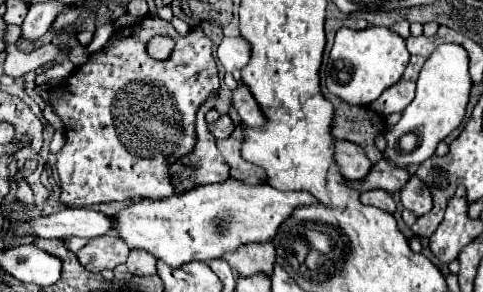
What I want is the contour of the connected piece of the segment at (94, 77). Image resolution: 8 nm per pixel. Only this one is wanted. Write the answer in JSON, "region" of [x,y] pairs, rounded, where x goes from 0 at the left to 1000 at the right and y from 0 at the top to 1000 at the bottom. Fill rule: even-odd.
{"region":[[[300,58],[292,79],[284,86],[267,86],[267,92],[251,92],[242,99],[230,134],[217,147],[213,168],[205,168],[201,182],[188,182],[180,216],[155,229],[155,243],[122,291],[110,305],[81,305],[72,298],[72,318],[97,353],[106,360],[106,373],[114,380],[118,401],[126,401],[130,428],[135,428],[135,497],[130,510],[118,524],[118,592],[122,592],[122,620],[126,620],[126,695],[135,695],[139,709],[184,709],[197,695],[226,695],[226,688],[284,688],[284,682],[300,682],[300,675],[354,675],[358,634],[354,634],[354,599],[350,599],[350,565],[362,558],[366,545],[375,545],[379,531],[387,531],[391,517],[400,517],[404,503],[404,394],[412,380],[412,366],[453,305],[453,264],[449,264],[449,223],[445,202],[437,188],[437,140],[433,127],[416,106],[416,99],[395,99],[387,120],[371,120],[358,86],[350,72],[325,65],[325,58]],[[317,120],[350,120],[362,140],[362,168],[358,188],[346,209],[321,209],[304,188],[300,175],[300,147],[317,127]]]}

